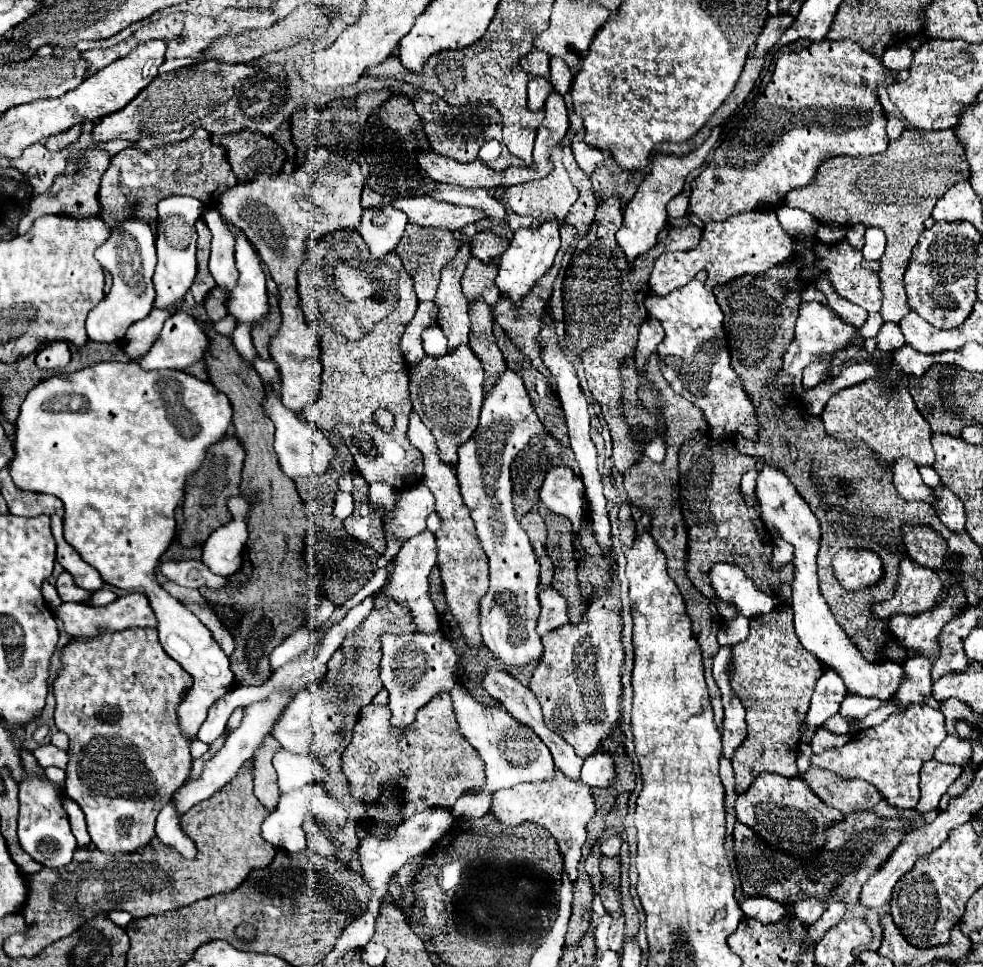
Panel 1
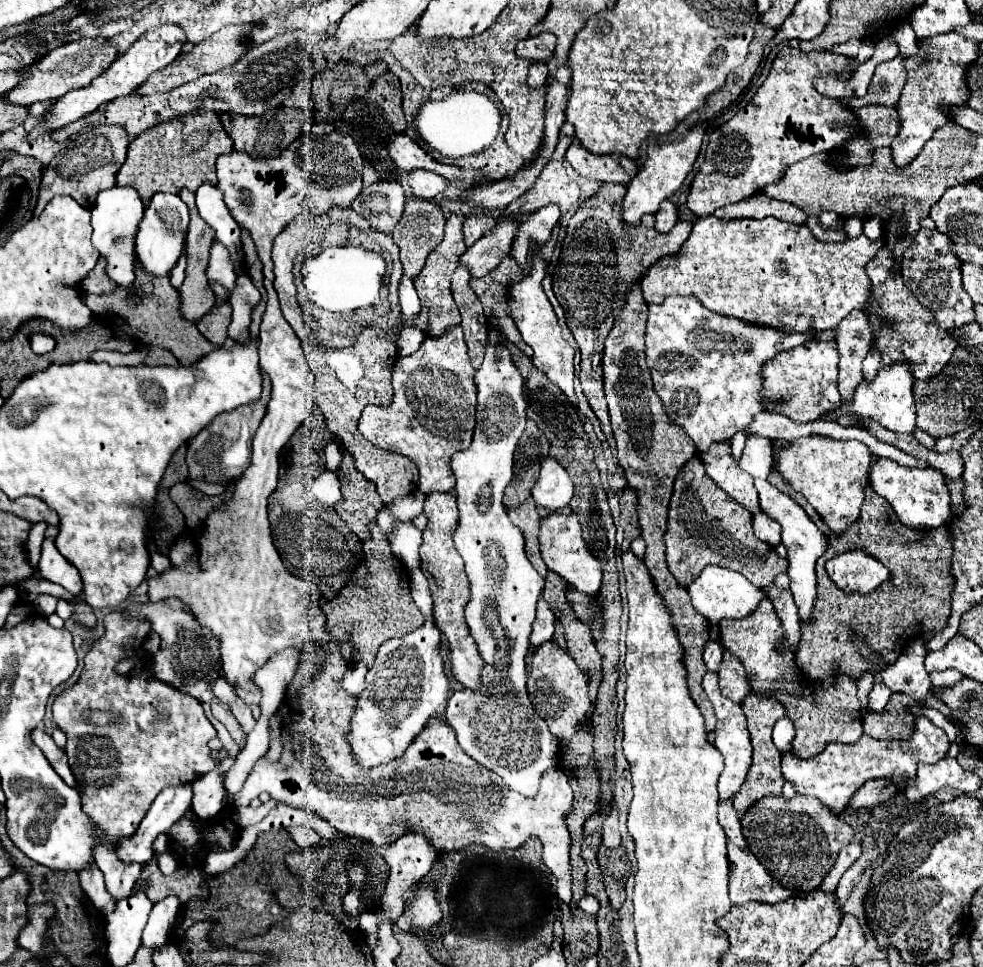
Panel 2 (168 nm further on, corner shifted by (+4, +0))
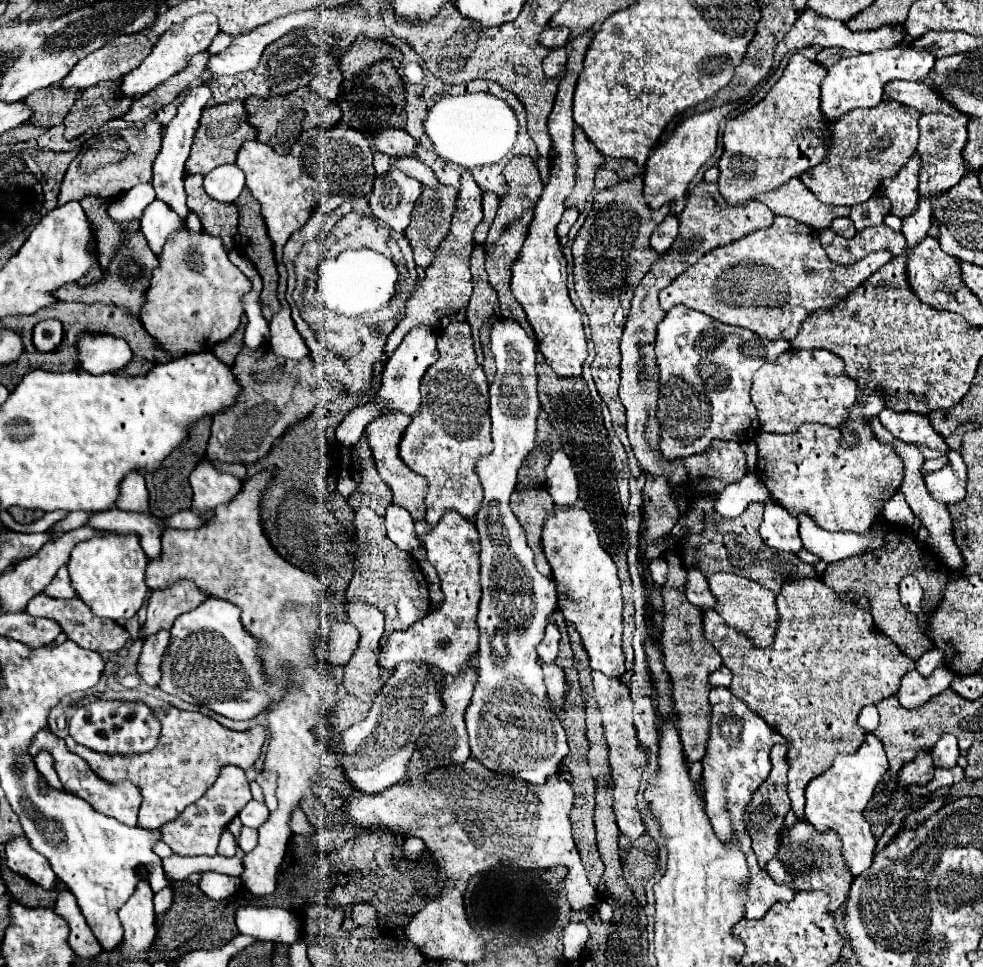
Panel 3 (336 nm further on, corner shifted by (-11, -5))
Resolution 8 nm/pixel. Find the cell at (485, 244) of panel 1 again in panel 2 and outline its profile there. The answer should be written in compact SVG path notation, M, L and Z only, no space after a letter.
M477 214L477 216L467 216L463 224L463 234L465 234L465 246L473 246L479 238L489 234L493 230L495 220L489 214Z

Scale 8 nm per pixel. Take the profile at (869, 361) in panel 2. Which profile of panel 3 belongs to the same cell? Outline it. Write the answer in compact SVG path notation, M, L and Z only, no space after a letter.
M874 391L864 403L854 403L848 419L840 427L824 427L818 423L804 423L794 433L776 435L760 433L756 437L758 445L758 477L764 479L764 487L770 491L772 501L784 507L790 515L798 517L806 513L816 521L820 529L826 531L854 531L866 533L874 521L880 517L884 503L900 489L904 481L904 463L896 449L888 443L880 443L870 427L870 419L884 409L882 391Z

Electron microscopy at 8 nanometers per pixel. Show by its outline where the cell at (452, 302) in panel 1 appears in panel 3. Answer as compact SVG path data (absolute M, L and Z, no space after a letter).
M464 171L460 177L460 189L456 197L456 211L454 211L454 219L450 225L450 233L444 237L444 243L440 243L440 247L436 249L436 259L432 259L432 263L426 267L426 277L416 281L414 293L406 301L404 319L388 335L388 341L384 347L388 355L392 355L392 351L396 351L396 347L406 337L406 333L420 323L432 327L434 331L442 331L452 321L466 321L466 307L472 295L472 275L470 275L470 253L474 247L472 233L476 225L482 221L480 201L482 201L480 187L476 185L472 173Z

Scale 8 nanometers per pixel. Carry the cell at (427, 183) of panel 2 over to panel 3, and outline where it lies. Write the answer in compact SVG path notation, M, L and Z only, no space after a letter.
M404 157L404 159L392 159L392 165L398 169L398 171L402 171L402 173L406 173L406 175L410 175L410 177L416 177L422 185L426 185L426 187L436 187L438 185L438 179L434 177L434 173L424 165L424 163L420 163L416 157Z

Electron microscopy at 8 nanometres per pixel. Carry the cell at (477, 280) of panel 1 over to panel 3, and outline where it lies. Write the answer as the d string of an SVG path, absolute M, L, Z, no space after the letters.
M514 157L502 171L506 181L506 193L500 197L496 219L492 221L492 229L488 231L486 247L490 247L502 231L508 227L510 221L518 219L526 207L534 207L540 193L542 193L542 181L538 167L530 157Z

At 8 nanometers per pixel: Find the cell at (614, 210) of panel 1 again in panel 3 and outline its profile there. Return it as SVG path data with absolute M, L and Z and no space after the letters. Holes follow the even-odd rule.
M636 175L632 179L620 181L614 187L608 187L604 191L600 191L594 197L594 205L590 215L586 217L582 229L578 231L578 237L602 237L602 257L596 259L592 249L592 245L580 245L584 247L582 251L578 251L574 255L574 285L576 285L576 293L582 301L582 307L588 315L588 323L590 323L590 333L592 333L592 341L594 341L594 349L596 349L596 357L592 361L592 377L596 383L596 389L600 393L600 397L606 401L610 413L612 413L612 423L616 429L616 435L620 439L620 443L626 449L628 455L628 465L634 477L642 475L642 469L630 449L628 437L626 437L626 415L624 415L624 405L620 403L618 397L618 385L620 385L620 335L630 311L630 301L634 295L636 285L640 283L640 279L648 273L648 269L652 267L652 263L662 257L656 251L650 249L650 235L656 229L656 225L662 223L662 219L668 215L670 205L664 205L660 209L650 209L644 193L642 193L642 177ZM590 263L600 263L602 265L602 275L590 275L590 269L580 269L576 271L576 267L590 267Z

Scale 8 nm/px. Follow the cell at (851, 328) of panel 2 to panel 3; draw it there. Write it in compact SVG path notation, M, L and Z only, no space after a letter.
M872 419L870 425L872 425L876 437L878 437L882 443L892 443L892 445L896 447L896 451L900 453L900 457L904 459L904 473L906 473L906 477L904 477L904 483L902 483L900 491L906 495L906 501L908 501L908 505L912 507L914 515L916 515L916 517L922 521L922 525L928 529L928 533L930 533L930 537L928 537L930 547L940 555L940 559L942 559L952 571L960 571L960 573L962 573L962 571L964 571L964 557L962 557L960 549L956 547L956 543L954 543L954 539L952 539L952 519L950 519L950 515L948 515L948 509L944 507L944 503L936 503L936 499L932 499L932 495L928 495L928 489L924 489L924 479L922 479L922 475L920 475L920 469L922 469L922 463L924 463L922 453L918 451L916 445L908 445L908 443L904 443L904 441L898 441L896 437L892 437L892 433L890 433L878 419Z

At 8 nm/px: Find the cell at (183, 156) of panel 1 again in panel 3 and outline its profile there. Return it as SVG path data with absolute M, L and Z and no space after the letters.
M232 101L232 103L222 103L214 107L206 107L200 119L198 133L194 137L194 145L190 151L190 157L186 161L186 173L200 173L206 175L214 167L224 165L224 163L234 163L236 153L242 147L244 141L250 141L256 137L256 129L248 123L248 111L244 107L244 101Z

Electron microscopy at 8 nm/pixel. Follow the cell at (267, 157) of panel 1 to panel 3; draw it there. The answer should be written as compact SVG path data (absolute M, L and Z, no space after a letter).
M310 85L298 87L288 95L278 95L272 99L246 99L244 103L250 113L250 123L258 129L258 139L272 145L278 153L288 153L292 143L298 139L298 131L302 133L318 125L334 127L342 117L340 107L334 101L318 95Z

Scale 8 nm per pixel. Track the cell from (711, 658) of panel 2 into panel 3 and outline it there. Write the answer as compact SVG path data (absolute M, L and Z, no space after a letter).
M724 665L708 677L710 687L728 687L728 685L730 685L730 681L732 681L732 673L730 673Z

